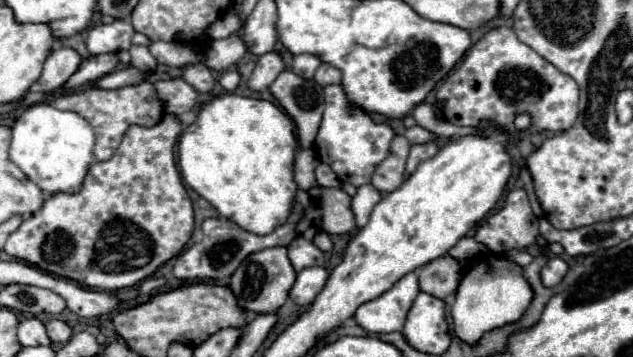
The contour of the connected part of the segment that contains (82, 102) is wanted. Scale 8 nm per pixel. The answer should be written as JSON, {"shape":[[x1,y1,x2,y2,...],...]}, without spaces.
{"shape":[[148,80,134,84,134,86,126,86,126,88,118,88,118,90,96,90,92,86,86,86,84,90,78,92,68,92,62,94,58,98,54,98,52,102,58,110,70,110,80,114,82,118,86,118,90,122,90,126,94,128,96,134,96,148,94,148,94,156,98,160,108,160,112,158,112,154,116,152,124,132,132,126,132,124,140,124,140,126,154,126,164,118,164,104,160,102,154,84,150,84]]}

